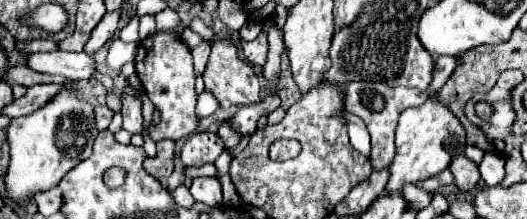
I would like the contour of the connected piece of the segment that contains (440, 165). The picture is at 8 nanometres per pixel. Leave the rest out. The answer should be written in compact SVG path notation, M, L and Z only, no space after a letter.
M434 95L430 99L414 109L406 109L396 127L396 157L390 163L390 179L386 183L386 193L400 191L406 183L418 183L424 179L430 179L444 171L452 157L464 153L466 147L466 133L464 127L458 123L458 119L450 113L448 107L438 103Z

